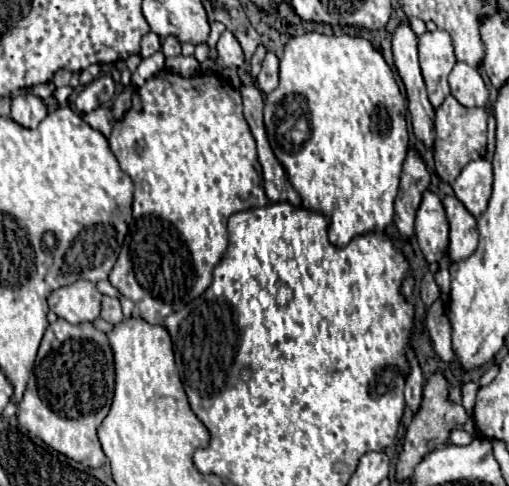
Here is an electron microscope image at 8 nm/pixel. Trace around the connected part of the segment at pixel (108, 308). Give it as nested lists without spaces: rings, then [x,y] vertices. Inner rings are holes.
[[[103,296],[103,312],[101,312],[101,318],[111,322],[111,324],[119,324],[123,322],[123,312],[121,312],[121,304],[117,298],[109,298],[109,296]]]

